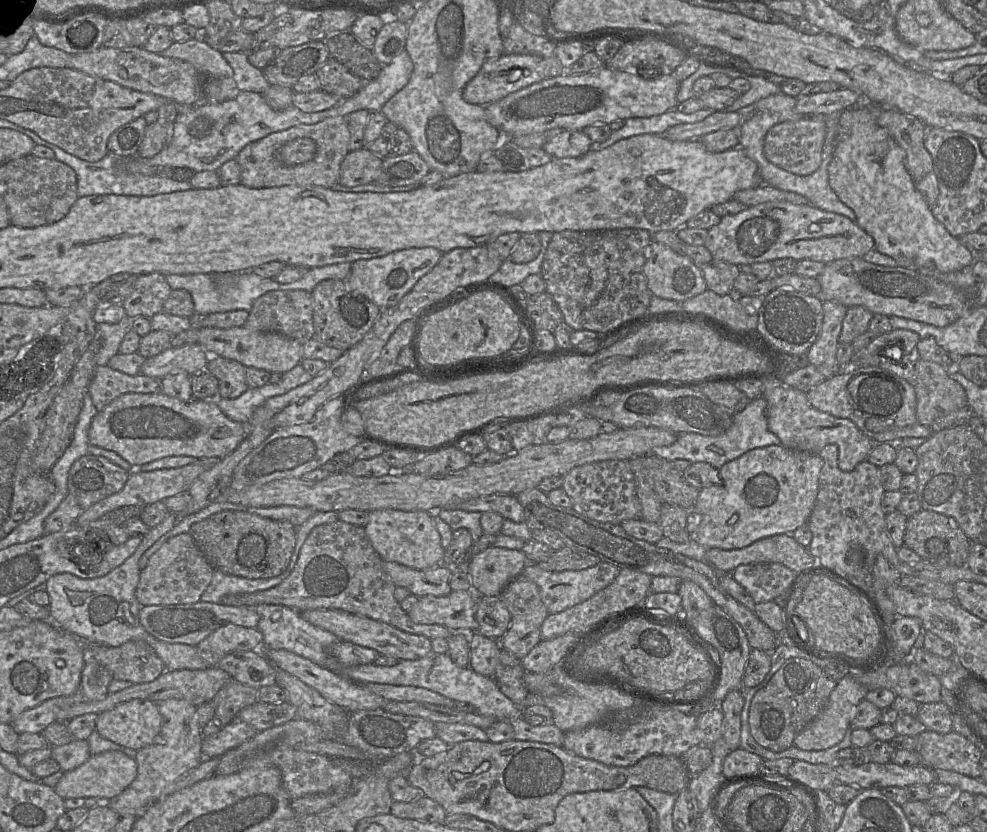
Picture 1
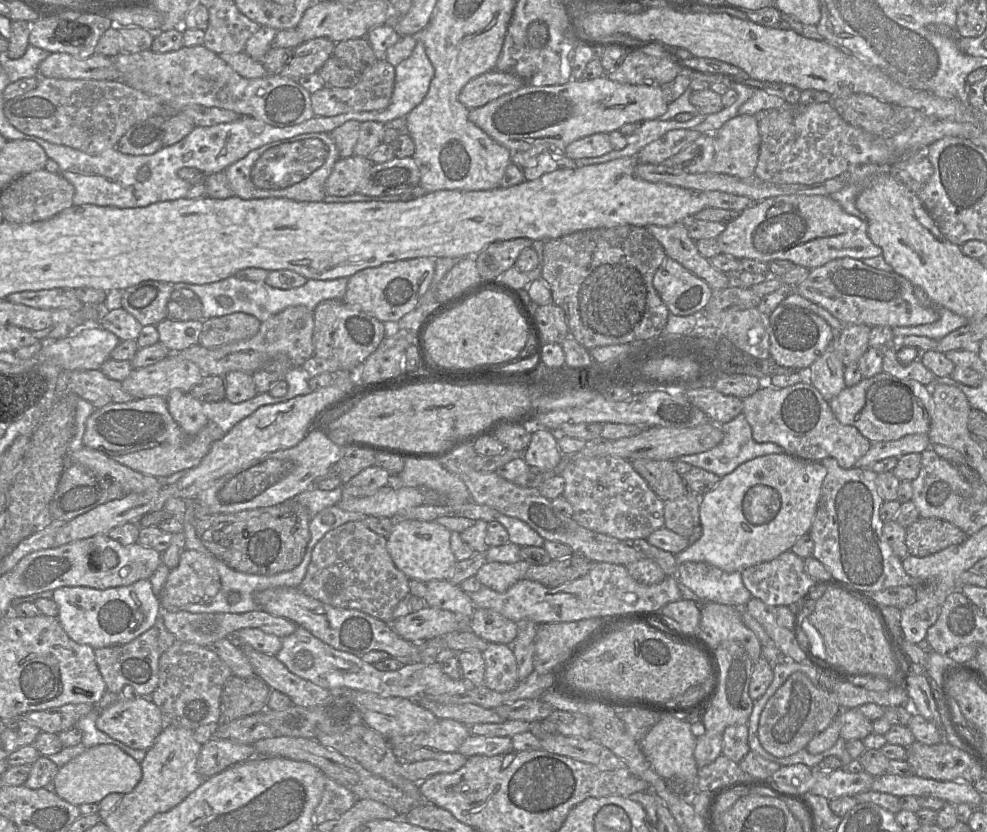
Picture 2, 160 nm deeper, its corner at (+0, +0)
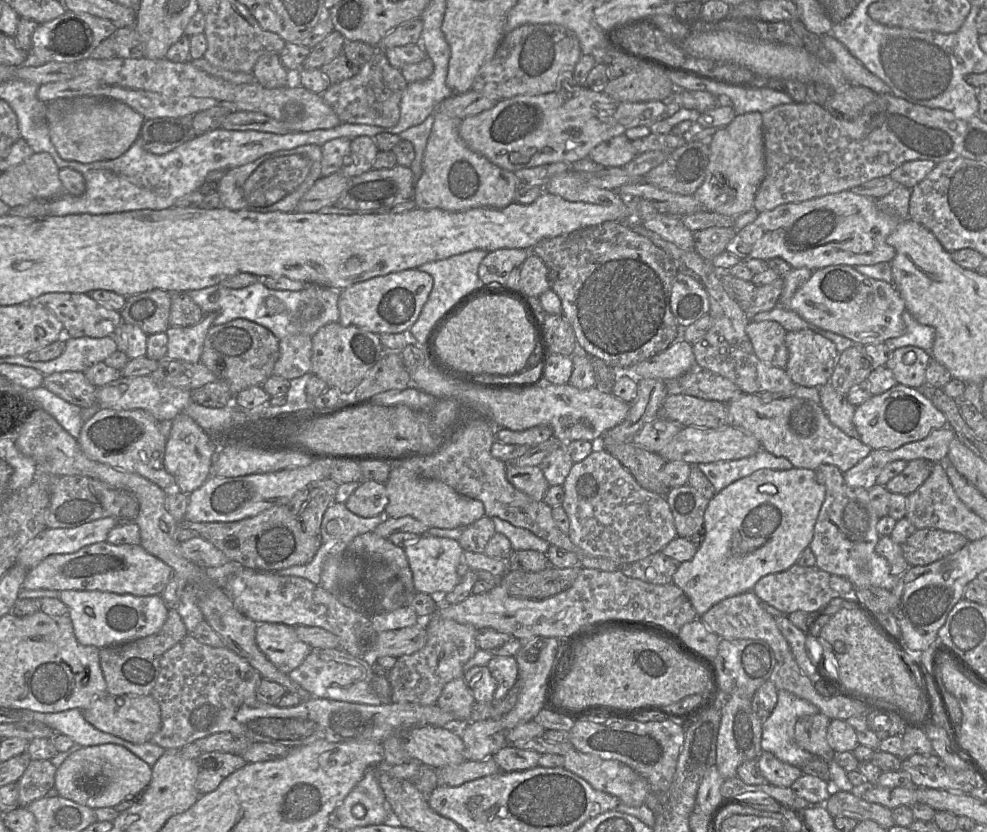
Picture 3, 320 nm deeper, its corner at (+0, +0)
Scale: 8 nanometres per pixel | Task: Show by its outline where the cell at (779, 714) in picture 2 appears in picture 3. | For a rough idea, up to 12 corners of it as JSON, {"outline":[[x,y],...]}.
{"outline":[[819,712],[800,718],[795,742],[827,763],[827,740],[831,719]]}

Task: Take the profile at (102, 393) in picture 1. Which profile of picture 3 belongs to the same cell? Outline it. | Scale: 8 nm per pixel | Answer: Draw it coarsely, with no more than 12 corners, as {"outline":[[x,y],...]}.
{"outline":[[81,371],[46,375],[42,386],[81,408],[97,387]]}

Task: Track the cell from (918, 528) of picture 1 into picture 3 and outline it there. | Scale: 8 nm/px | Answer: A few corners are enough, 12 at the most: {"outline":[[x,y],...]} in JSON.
{"outline":[[918,529],[901,545],[910,566],[961,550],[968,539]]}

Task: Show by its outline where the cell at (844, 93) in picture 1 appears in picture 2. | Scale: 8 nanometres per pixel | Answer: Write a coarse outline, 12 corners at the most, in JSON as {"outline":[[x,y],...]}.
{"outline":[[670,130],[636,155],[638,163],[663,163],[703,134]]}

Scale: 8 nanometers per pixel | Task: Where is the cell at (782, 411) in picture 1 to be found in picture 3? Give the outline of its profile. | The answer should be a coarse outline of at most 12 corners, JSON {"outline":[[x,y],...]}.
{"outline":[[742,394],[731,425],[762,449],[815,471],[846,473],[872,451],[822,406]]}

